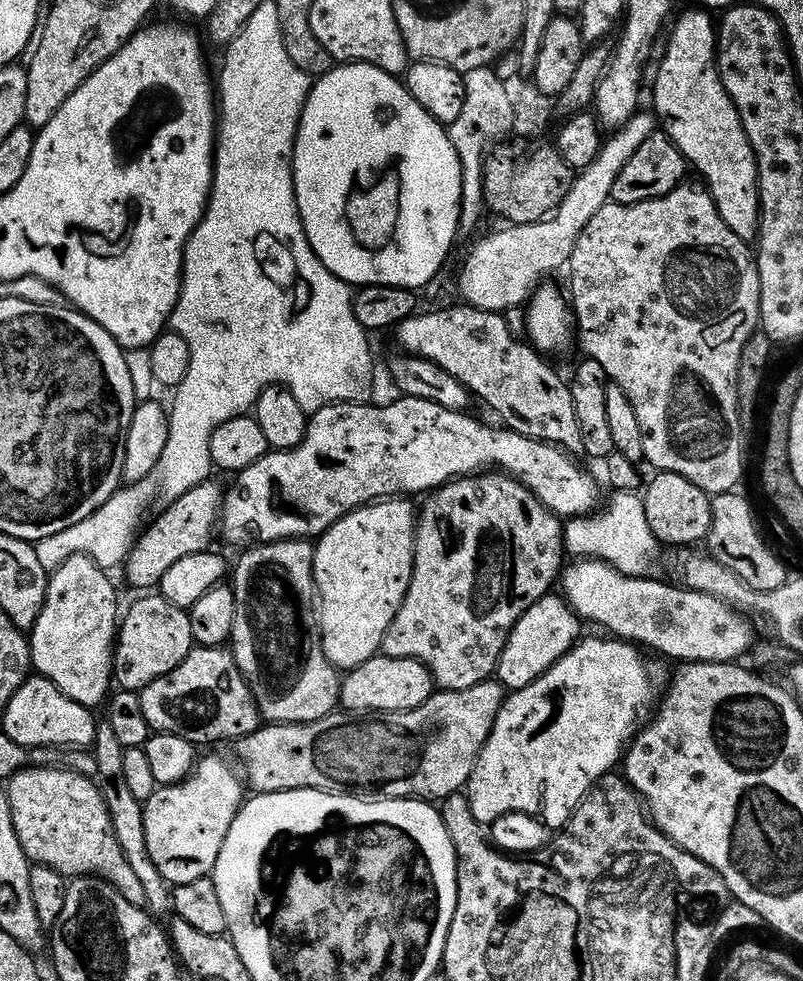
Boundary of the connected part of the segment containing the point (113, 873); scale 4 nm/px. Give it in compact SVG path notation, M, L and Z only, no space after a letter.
M29 766L7 777L6 787L10 798L10 818L14 818L18 842L22 842L22 850L32 864L50 866L66 878L100 876L114 885L122 898L126 898L126 902L139 908L145 907L146 894L142 890L142 882L138 882L133 868L126 862L126 854L122 854L122 846L118 846L118 838L114 836L114 826L100 793L100 785L93 777L71 772L63 766Z

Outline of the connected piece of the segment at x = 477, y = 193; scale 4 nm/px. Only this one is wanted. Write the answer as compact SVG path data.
M475 67L463 73L463 102L461 113L454 122L448 125L448 137L459 156L462 170L462 186L460 187L460 218L461 220L482 220L485 213L483 189L483 164L486 159L486 148L500 136L512 132L512 107L507 97L503 77L497 75L493 67Z

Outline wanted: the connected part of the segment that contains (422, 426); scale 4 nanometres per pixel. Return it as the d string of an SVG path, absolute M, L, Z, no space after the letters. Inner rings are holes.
M401 395L400 400L396 400L393 404L368 404L369 402L341 402L339 404L327 404L326 406L322 406L318 409L317 412L311 413L308 416L308 425L306 426L306 430L304 431L304 437L302 438L302 442L298 442L298 446L294 446L293 448L286 448L283 450L270 450L267 454L265 454L262 458L258 458L258 462L254 462L250 466L246 466L242 469L242 471L235 473L234 479L236 480L232 484L232 489L225 491L223 493L221 502L220 502L220 515L218 517L218 536L225 540L228 544L240 544L239 546L251 546L254 544L269 544L270 542L274 542L275 540L302 540L305 538L318 538L321 534L325 532L329 528L331 524L334 522L338 522L338 518L342 518L347 514L347 512L352 511L353 508L360 508L363 504L370 504L377 500L383 500L385 498L400 498L405 494L412 494L408 492L424 492L427 493L429 490L435 490L440 487L441 484L446 484L450 480L455 480L462 476L471 476L473 474L479 473L481 470L499 470L509 476L514 480L520 481L520 483L524 484L532 491L537 498L548 507L548 509L552 512L555 512L557 516L561 518L571 518L573 516L583 516L595 509L598 504L598 500L596 501L596 491L598 491L598 485L595 480L592 478L591 471L579 468L578 465L575 464L573 457L569 455L569 453L565 452L562 448L557 448L555 444L550 444L546 440L535 440L533 436L523 436L522 434L518 434L517 432L512 431L511 428L506 428L503 426L497 426L497 428L491 428L488 424L479 424L478 421L475 420L472 416L467 416L469 413L464 410L457 410L454 408L447 408L446 406L442 406L438 402L430 402L426 398L414 398L413 396L405 396Z

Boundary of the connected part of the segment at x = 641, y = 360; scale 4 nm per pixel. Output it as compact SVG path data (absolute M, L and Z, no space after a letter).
M684 182L671 188L664 196L643 200L637 204L604 204L578 234L573 252L566 263L567 270L570 311L578 329L578 340L580 336L580 348L584 351L583 355L598 362L609 381L616 384L622 394L626 394L626 398L630 398L630 406L634 406L634 414L642 430L644 460L652 463L653 469L677 472L682 474L682 478L690 478L690 482L694 482L694 486L698 486L703 492L715 494L733 491L744 472L744 448L740 445L742 421L736 394L738 358L742 354L742 346L746 346L760 323L760 279L749 245L742 238L738 238L738 234L734 234L730 226L726 226L707 188L691 188L688 182Z

